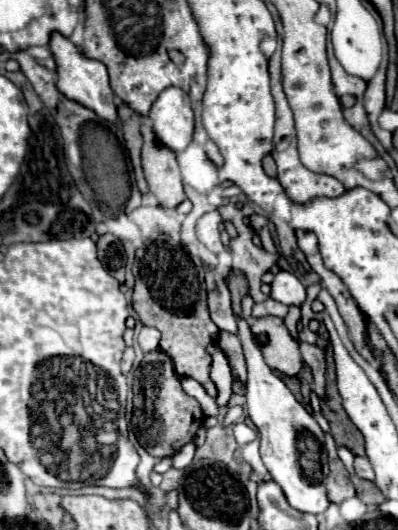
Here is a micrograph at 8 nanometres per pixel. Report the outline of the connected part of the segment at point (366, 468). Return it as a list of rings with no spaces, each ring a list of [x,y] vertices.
[[[356,456],[354,460],[354,466],[356,466],[356,474],[364,480],[374,480],[374,470],[372,470],[372,464],[368,458],[364,456]]]

